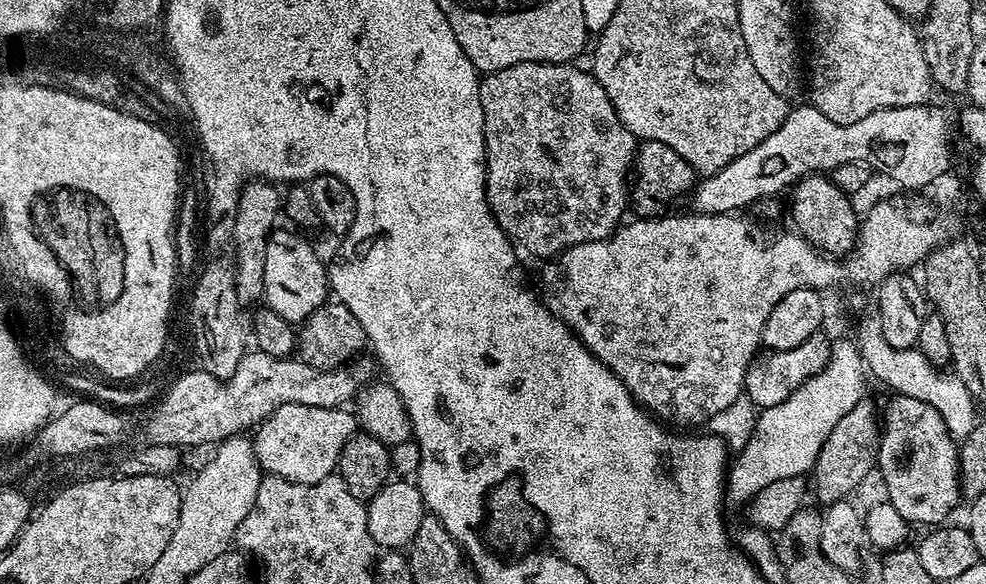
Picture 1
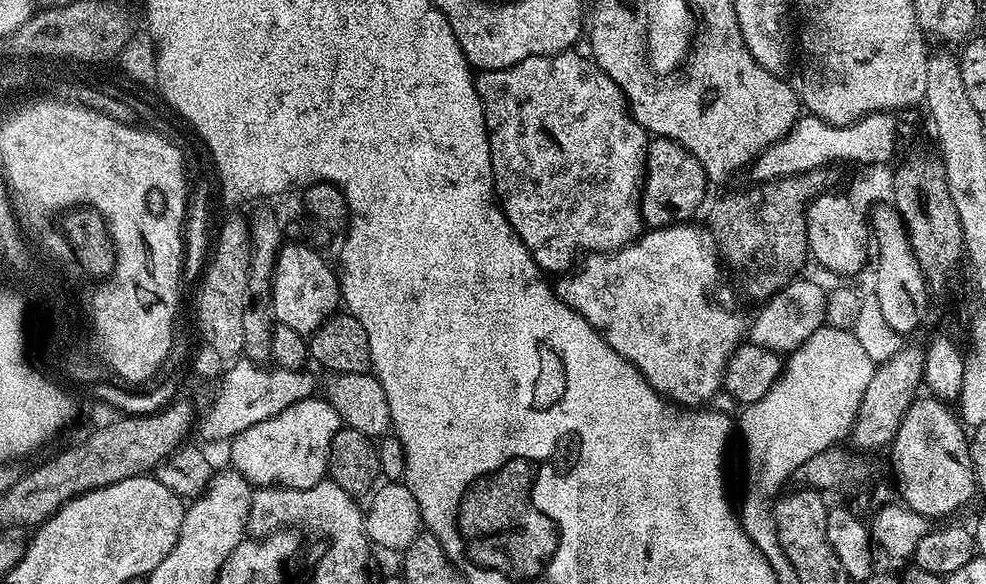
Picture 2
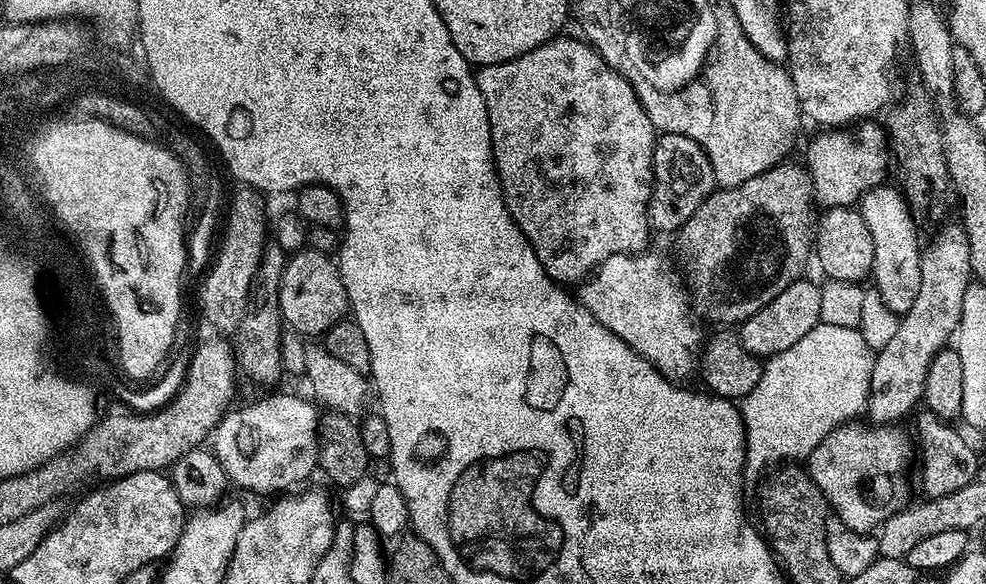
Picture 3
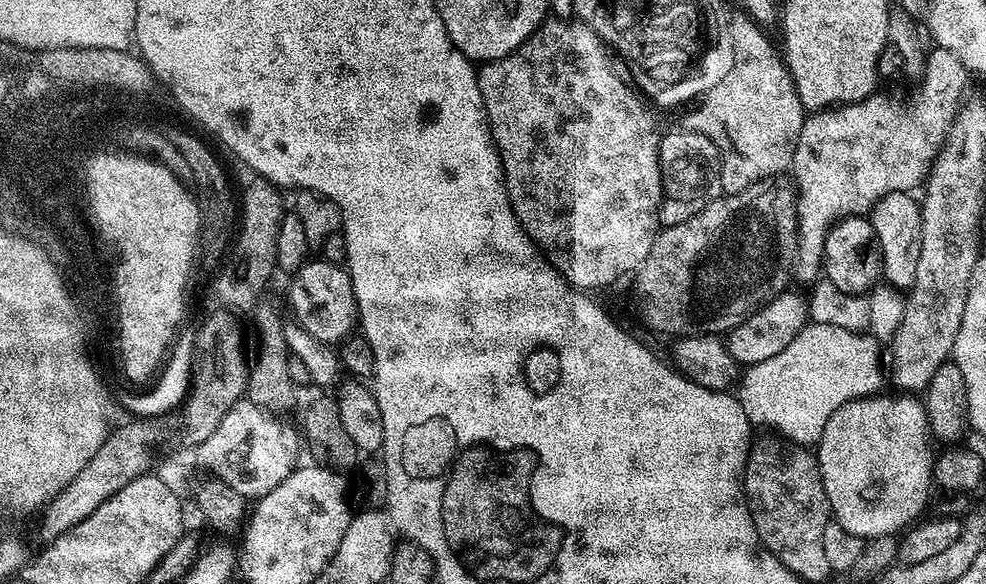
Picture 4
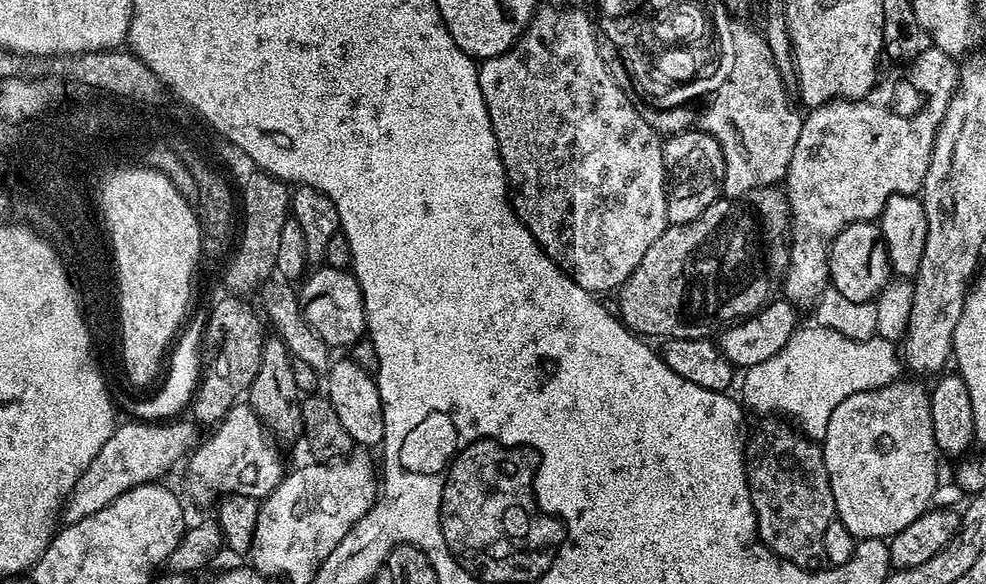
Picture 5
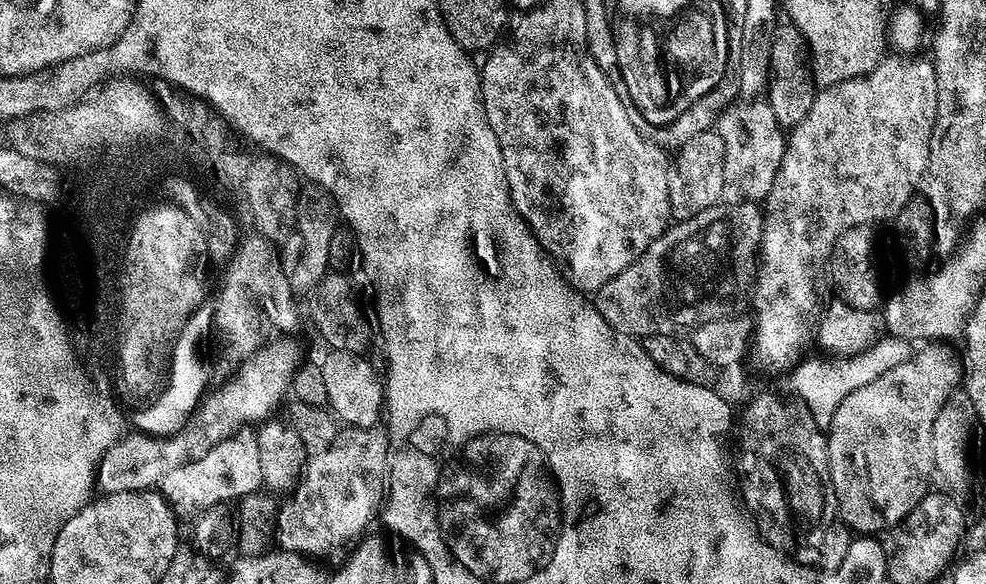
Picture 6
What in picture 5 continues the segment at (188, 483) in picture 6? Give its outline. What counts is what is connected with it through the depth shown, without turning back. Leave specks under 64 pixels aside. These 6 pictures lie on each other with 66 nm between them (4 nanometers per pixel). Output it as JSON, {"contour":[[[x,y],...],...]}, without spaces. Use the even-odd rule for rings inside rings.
{"contour":[[[240,402],[236,407],[231,408],[223,420],[215,425],[213,432],[216,433],[205,444],[203,441],[186,460],[188,472],[198,487],[205,488],[208,492],[218,492],[217,494],[232,493],[263,498],[280,485],[286,475],[286,467],[284,468],[283,462],[280,461],[280,452],[274,445],[268,444],[270,436],[265,429],[263,420],[252,411],[247,403]]]}

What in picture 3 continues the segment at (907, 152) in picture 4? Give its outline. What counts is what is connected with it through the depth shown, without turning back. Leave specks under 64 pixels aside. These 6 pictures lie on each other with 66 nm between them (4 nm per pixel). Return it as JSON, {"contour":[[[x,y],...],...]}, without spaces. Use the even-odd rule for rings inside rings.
{"contour":[[[864,122],[859,125],[860,128],[851,136],[848,130],[824,130],[821,136],[816,136],[808,144],[808,160],[806,167],[808,173],[812,176],[812,191],[817,205],[825,209],[847,208],[855,205],[865,192],[875,188],[877,184],[885,179],[884,171],[890,168],[890,152],[886,147],[886,132],[883,127],[880,128],[876,122]]]}

